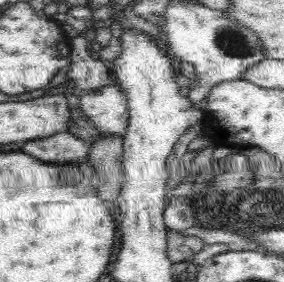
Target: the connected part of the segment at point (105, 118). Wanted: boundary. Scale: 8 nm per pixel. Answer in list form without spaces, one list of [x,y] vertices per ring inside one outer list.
[[[115,82],[99,87],[97,90],[88,90],[80,98],[80,109],[85,116],[94,124],[94,127],[103,135],[115,135],[121,138],[128,125],[127,99],[121,91],[121,87]]]

